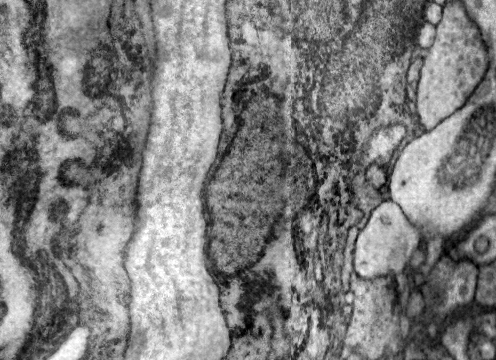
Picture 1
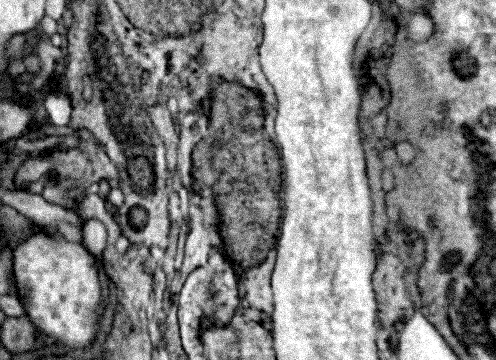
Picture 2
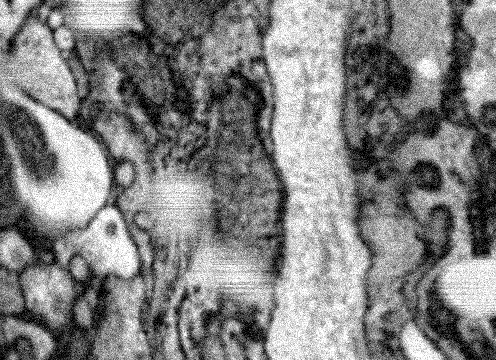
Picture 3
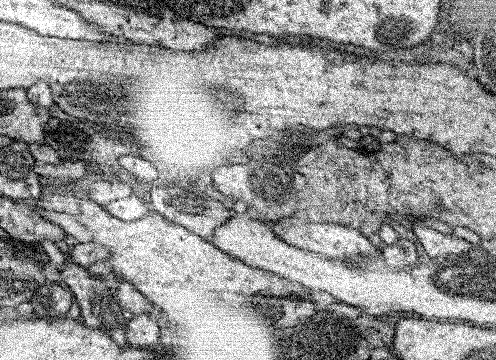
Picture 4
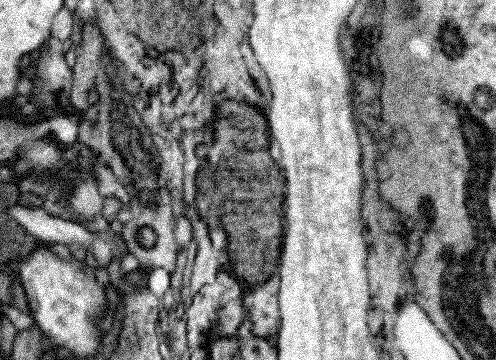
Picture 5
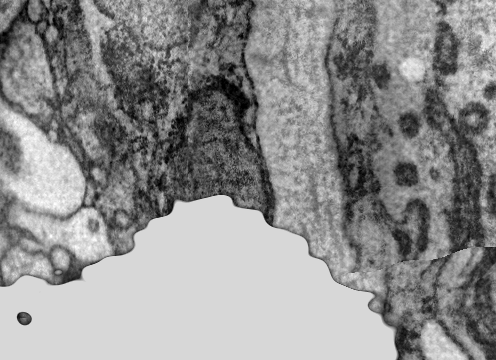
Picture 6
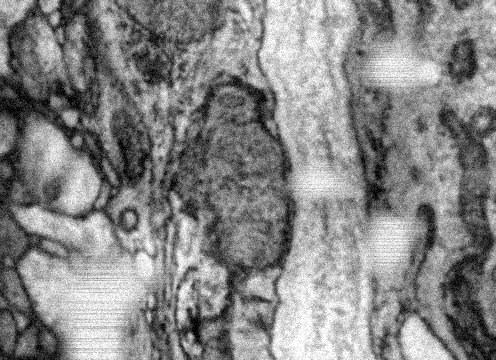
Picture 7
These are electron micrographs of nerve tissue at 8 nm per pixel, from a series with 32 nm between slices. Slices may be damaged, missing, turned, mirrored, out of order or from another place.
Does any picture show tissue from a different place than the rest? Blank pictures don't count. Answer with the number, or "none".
4

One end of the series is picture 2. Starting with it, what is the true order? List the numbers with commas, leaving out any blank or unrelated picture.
2, 5, 7, 6, 3, 1

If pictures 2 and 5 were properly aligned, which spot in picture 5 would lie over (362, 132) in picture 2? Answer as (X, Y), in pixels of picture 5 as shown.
(360, 120)

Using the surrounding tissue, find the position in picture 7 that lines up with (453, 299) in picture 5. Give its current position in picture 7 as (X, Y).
(454, 307)

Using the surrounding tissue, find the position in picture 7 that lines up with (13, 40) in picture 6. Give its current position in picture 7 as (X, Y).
(25, 31)

